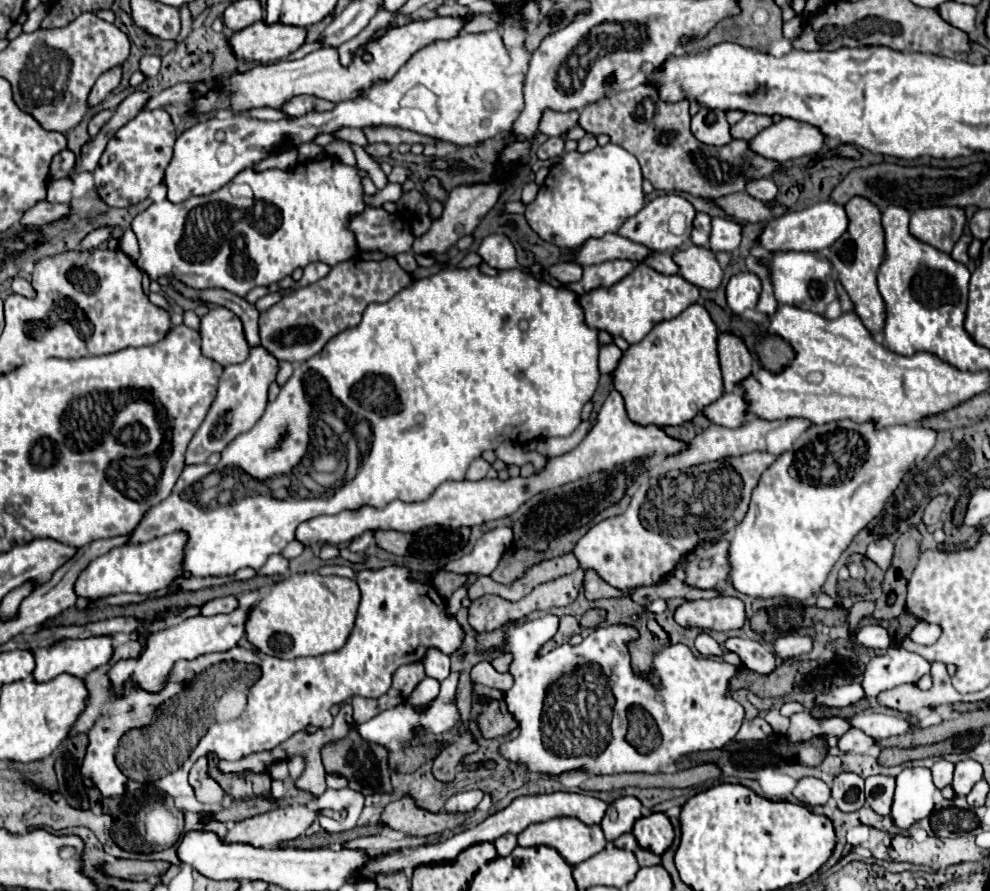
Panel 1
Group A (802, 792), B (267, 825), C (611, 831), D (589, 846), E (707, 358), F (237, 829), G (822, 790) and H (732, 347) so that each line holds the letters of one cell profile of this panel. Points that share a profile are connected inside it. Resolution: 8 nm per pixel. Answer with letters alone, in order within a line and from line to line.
A G
B F
C
D
E
H

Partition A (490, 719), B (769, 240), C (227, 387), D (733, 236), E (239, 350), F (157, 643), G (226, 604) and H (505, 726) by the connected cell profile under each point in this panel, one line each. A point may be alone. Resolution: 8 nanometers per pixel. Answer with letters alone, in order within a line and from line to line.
A H
B
C
D
E
F
G

